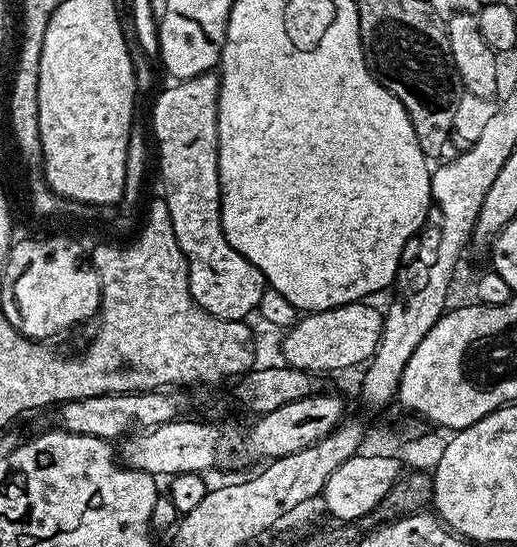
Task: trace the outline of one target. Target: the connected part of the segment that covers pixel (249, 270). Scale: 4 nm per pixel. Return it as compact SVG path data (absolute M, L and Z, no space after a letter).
M210 72L207 74L200 74L199 76L195 76L194 78L182 78L180 80L174 81L173 86L169 86L165 91L162 92L161 95L157 98L157 103L153 106L153 134L157 137L157 154L161 157L161 182L165 185L165 191L163 191L163 197L165 203L167 204L167 208L171 212L171 224L175 228L175 240L179 240L179 250L182 250L185 253L185 259L187 260L187 264L189 265L189 291L191 292L191 296L193 297L193 301L197 303L198 306L201 307L202 311L206 314L213 314L216 318L225 318L229 322L240 322L242 320L248 319L248 314L251 315L256 311L257 305L259 304L259 300L263 296L263 292L267 288L267 283L264 276L259 272L259 268L255 268L255 264L251 264L246 258L243 256L239 256L239 252L235 252L235 248L231 248L231 244L227 240L227 236L223 232L223 224L221 223L221 189L219 188L219 164L217 163L217 105L219 104L219 92L221 91L221 80L220 77L216 73Z

